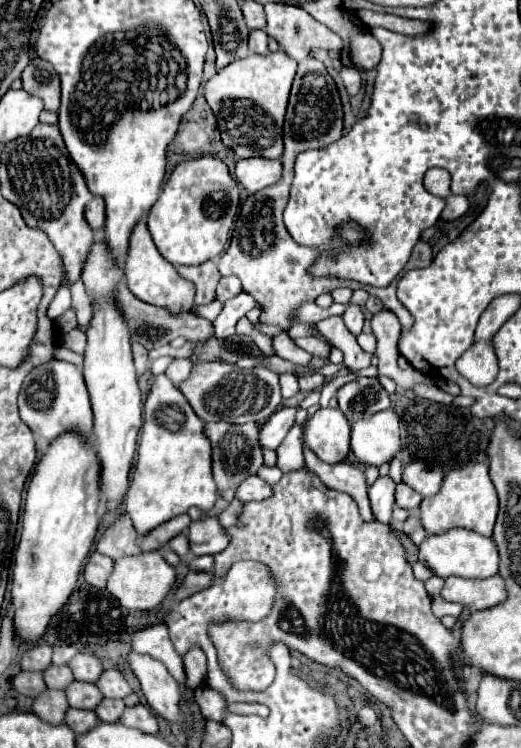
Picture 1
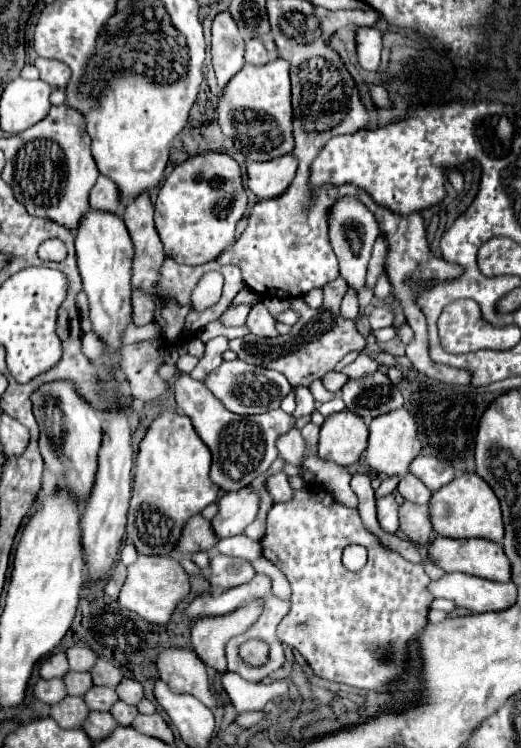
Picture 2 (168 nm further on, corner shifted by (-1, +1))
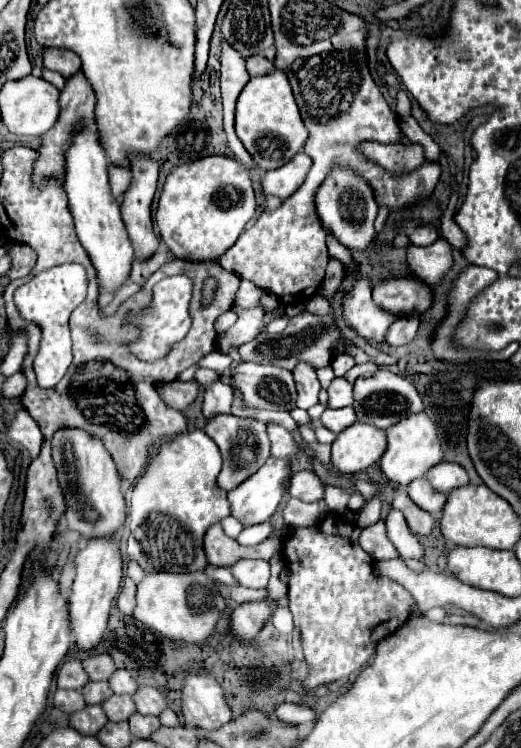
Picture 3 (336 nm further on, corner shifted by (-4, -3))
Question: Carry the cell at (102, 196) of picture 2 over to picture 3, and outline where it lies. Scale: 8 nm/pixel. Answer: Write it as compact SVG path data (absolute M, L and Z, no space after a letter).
M108 166L108 176L110 176L110 186L112 186L112 194L116 198L122 198L124 190L128 190L128 182L130 182L130 170L124 166Z

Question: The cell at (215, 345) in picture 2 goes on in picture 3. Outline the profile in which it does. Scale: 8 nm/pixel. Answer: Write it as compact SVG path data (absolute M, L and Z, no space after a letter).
M214 382L210 386L206 386L204 390L204 416L212 418L214 414L230 414L230 404L232 404L232 388L222 384L222 382Z

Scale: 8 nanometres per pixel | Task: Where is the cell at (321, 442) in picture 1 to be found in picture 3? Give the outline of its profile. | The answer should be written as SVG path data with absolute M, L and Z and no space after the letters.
M356 422L356 426L348 426L348 430L338 434L334 440L332 464L344 474L356 474L380 462L384 450L386 432L376 426Z

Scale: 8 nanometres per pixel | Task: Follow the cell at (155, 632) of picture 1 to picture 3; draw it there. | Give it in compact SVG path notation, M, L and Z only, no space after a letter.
M188 676L182 688L182 714L186 724L218 730L232 720L222 686L208 676Z

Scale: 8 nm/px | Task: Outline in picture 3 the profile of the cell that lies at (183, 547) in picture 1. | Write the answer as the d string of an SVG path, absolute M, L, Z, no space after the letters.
M208 568L208 572L206 572L212 580L216 580L216 582L220 582L220 584L226 584L226 586L238 586L238 580L232 576L232 572L230 572L230 568Z

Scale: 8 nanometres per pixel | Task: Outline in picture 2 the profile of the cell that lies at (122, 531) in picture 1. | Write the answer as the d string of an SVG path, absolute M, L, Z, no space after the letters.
M123 542L123 546L121 546L121 554L119 554L119 558L121 558L121 562L125 564L125 566L129 566L129 564L133 564L135 560L137 560L137 556L139 556L139 552L137 552L137 548L133 548L133 542Z

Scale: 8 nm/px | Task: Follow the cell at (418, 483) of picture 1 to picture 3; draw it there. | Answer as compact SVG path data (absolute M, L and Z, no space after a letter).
M454 462L436 464L432 470L428 470L426 478L428 478L428 482L432 484L434 490L444 492L444 494L468 484L466 470L460 464L454 464Z

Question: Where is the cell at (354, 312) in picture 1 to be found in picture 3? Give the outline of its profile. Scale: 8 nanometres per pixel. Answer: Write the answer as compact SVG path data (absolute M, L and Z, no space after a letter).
M334 164L332 170L328 172L328 176L324 178L322 186L318 186L314 200L316 200L316 210L318 210L322 224L328 230L332 230L332 234L336 234L336 238L344 246L362 250L372 242L372 238L376 234L374 218L378 212L378 204L374 200L372 186L364 178L360 178L360 174Z

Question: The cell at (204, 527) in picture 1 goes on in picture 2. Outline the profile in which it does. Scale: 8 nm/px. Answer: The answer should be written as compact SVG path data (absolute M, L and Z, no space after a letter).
M249 488L237 492L225 492L219 500L219 510L211 520L211 528L217 538L231 538L243 534L245 526L255 520L259 496Z

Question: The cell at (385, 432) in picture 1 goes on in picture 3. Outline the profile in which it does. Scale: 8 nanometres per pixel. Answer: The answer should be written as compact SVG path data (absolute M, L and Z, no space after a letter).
M412 414L412 418L406 418L404 422L398 422L396 426L390 426L386 430L388 434L388 450L384 452L384 458L380 458L380 468L386 474L388 480L398 484L410 484L416 478L426 476L426 472L444 460L442 444L438 438L436 424L428 418L428 414Z

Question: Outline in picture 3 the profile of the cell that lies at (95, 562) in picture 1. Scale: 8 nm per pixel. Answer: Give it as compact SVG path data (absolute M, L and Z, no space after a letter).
M124 578L122 590L118 594L118 608L120 612L124 612L126 616L132 616L136 606L136 584L130 578Z

